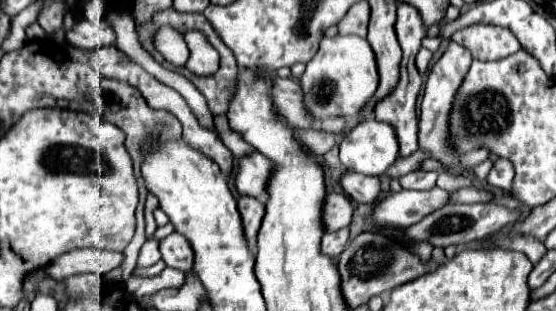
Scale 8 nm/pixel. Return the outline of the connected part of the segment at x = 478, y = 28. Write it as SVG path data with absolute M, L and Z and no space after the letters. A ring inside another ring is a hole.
M475 24L457 32L453 40L465 46L477 60L497 60L521 50L519 40L501 26Z

